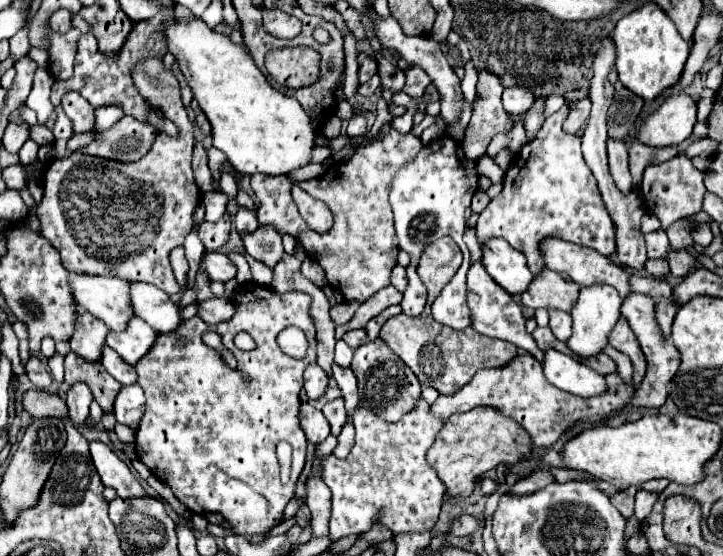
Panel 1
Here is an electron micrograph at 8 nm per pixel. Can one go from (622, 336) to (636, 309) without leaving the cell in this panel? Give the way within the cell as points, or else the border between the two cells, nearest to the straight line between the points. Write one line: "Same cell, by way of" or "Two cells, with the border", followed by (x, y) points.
Two cells, with the border (621, 317), (626, 318), (628, 321), (647, 360), (646, 375), (642, 383), (635, 389)

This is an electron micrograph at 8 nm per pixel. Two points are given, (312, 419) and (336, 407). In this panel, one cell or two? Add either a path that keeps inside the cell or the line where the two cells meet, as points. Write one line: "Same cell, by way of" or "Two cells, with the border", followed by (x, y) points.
Two cells, with the border (322, 411), (324, 413), (324, 416), (328, 419), (328, 422), (330, 423), (331, 433)

